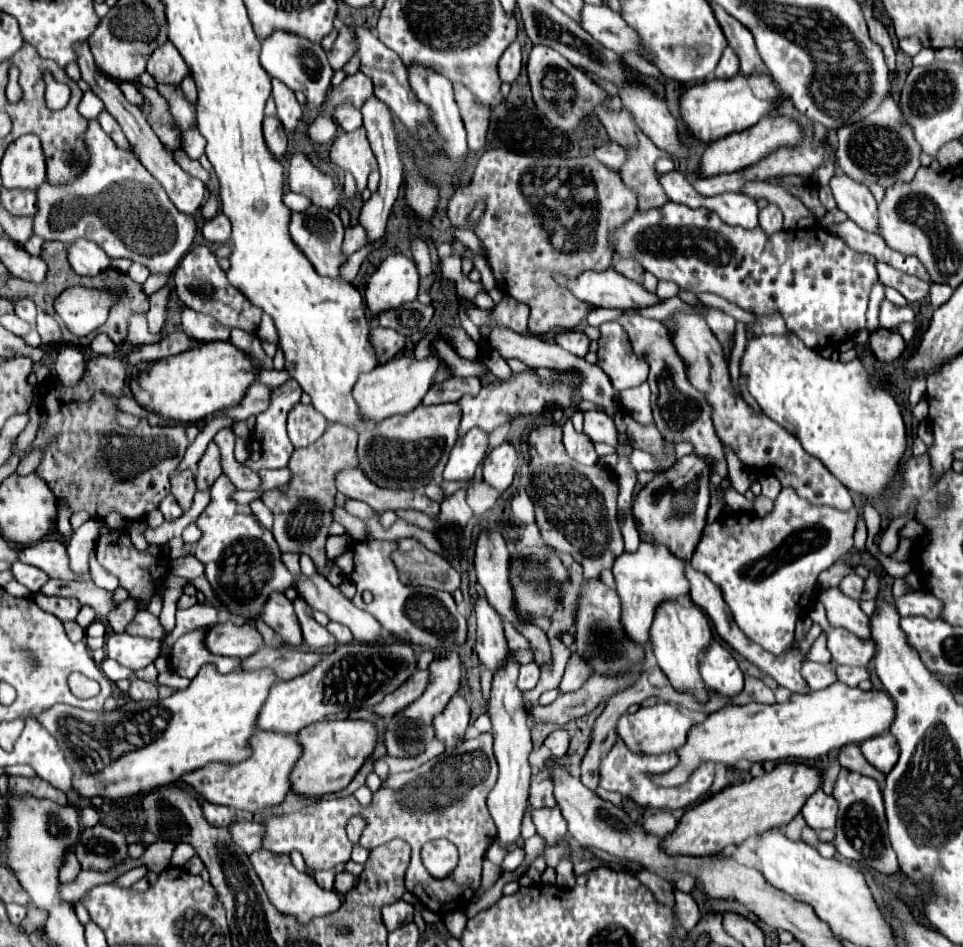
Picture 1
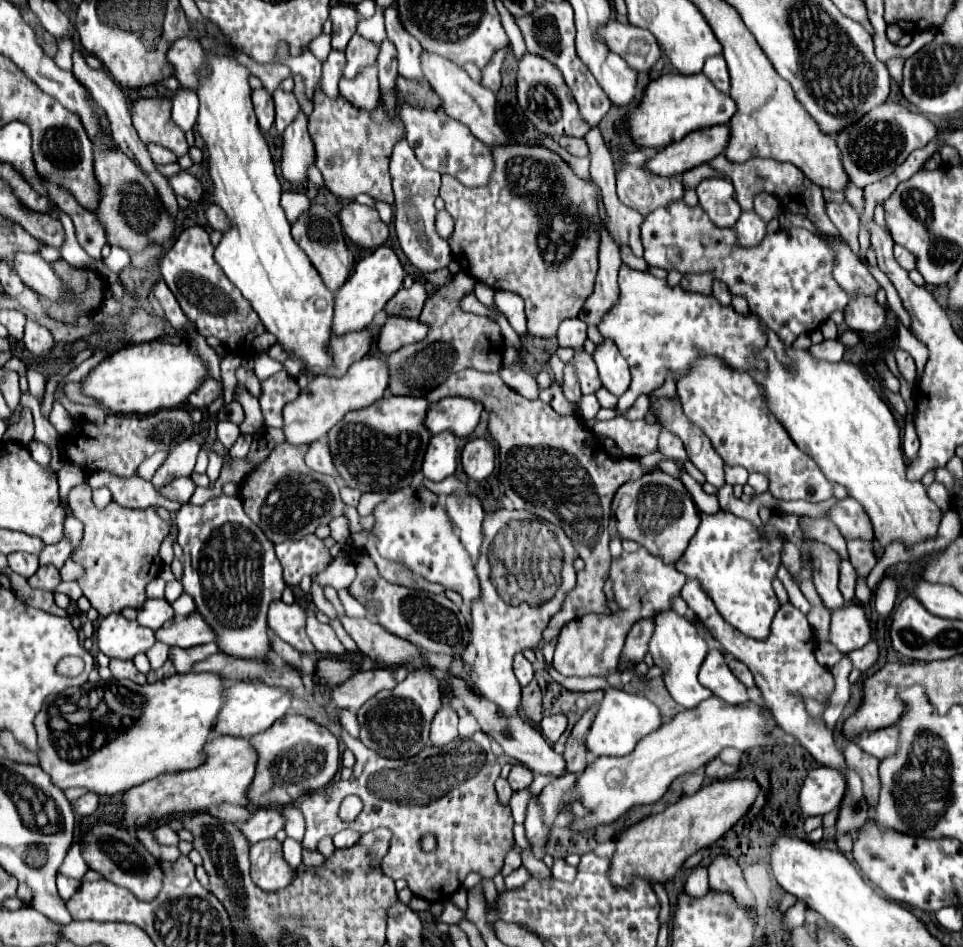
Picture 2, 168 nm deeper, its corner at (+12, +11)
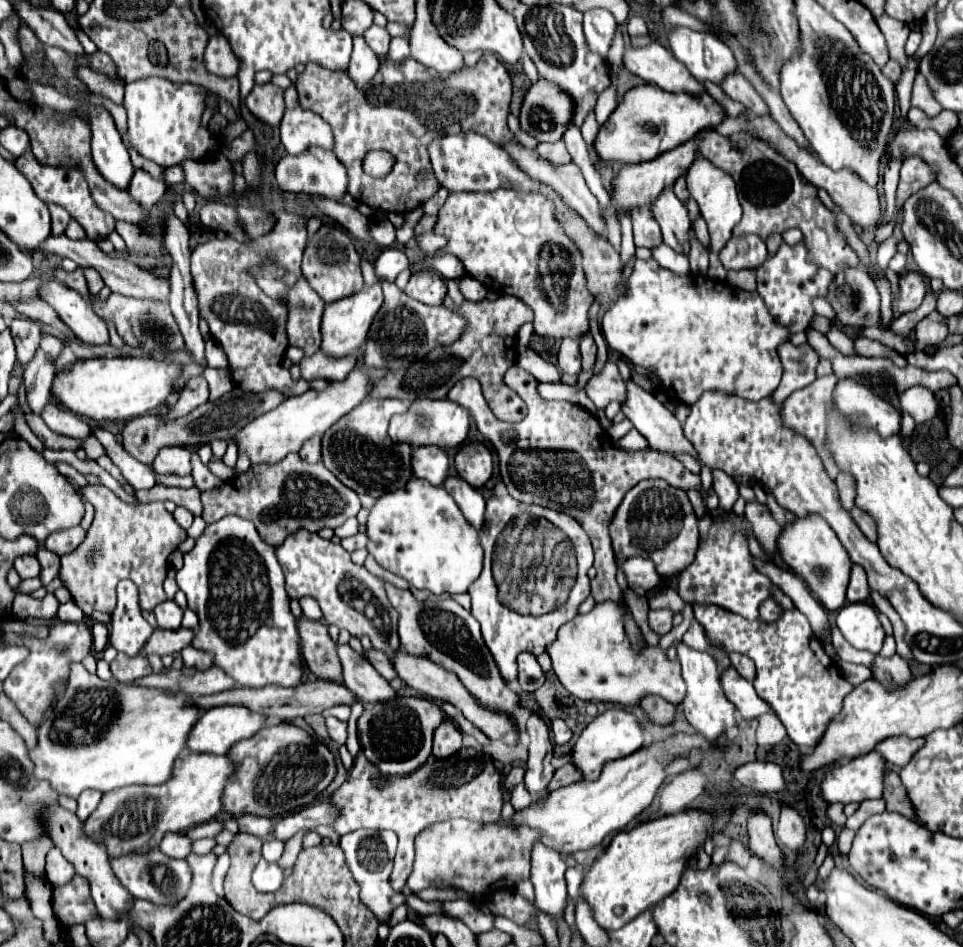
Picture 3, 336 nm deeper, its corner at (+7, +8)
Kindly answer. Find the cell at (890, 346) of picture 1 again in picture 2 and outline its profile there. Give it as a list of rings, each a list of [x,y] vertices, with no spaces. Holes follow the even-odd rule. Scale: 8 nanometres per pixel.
[[[852,297],[844,317],[846,325],[858,333],[876,333],[886,325],[886,309],[874,297]]]

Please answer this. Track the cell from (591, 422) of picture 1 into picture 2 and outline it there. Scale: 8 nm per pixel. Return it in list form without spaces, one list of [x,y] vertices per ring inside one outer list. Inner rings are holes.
[[[566,365],[566,367],[564,367],[564,385],[562,385],[562,391],[564,391],[564,397],[566,397],[568,401],[572,401],[572,403],[576,403],[576,405],[580,403],[582,393],[580,393],[580,385],[578,385],[574,373],[572,373],[572,365]]]

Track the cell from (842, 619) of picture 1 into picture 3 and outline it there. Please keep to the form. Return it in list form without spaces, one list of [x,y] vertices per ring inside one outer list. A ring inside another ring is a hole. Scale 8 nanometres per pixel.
[[[809,514],[805,518],[795,518],[777,536],[777,548],[779,548],[781,560],[789,566],[789,570],[807,584],[809,592],[827,610],[835,612],[847,602],[845,590],[849,584],[849,572],[853,564],[849,556],[845,556],[845,548],[841,548],[841,542],[837,540],[837,536],[833,536],[831,526],[821,516]]]

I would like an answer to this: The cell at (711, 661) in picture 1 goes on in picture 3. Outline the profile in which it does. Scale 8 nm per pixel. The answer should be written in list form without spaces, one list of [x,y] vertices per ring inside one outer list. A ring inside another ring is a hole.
[[[729,668],[727,672],[723,672],[721,686],[725,690],[725,696],[737,706],[741,718],[755,720],[763,714],[773,712],[773,708],[769,708],[769,704],[765,704],[765,700],[761,700],[757,696],[753,684],[747,682],[745,678],[741,678],[735,668]]]

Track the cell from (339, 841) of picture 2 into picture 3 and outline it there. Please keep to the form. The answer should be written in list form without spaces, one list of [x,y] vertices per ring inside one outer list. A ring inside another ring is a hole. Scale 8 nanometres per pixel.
[[[357,830],[357,832],[349,832],[341,836],[339,846],[345,852],[345,860],[347,866],[353,874],[353,878],[359,884],[361,890],[361,902],[377,916],[377,920],[383,924],[391,918],[393,910],[401,904],[405,904],[403,894],[395,892],[389,884],[389,876],[391,876],[391,868],[393,868],[393,858],[395,858],[395,850],[397,850],[397,834],[393,830]]]

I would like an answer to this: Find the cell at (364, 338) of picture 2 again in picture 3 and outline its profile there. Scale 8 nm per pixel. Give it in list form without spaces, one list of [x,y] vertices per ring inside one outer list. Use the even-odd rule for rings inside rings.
[[[315,352],[313,356],[305,356],[299,362],[299,368],[301,368],[301,378],[307,382],[315,378],[339,382],[339,380],[345,380],[345,376],[355,368],[355,364],[357,364],[355,356],[331,358],[331,356],[325,356],[323,352]]]

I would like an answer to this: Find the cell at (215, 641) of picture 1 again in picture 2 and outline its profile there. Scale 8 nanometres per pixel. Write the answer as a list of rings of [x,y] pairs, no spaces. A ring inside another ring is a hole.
[[[194,611],[188,617],[174,615],[156,631],[156,639],[164,641],[170,647],[176,645],[176,647],[188,649],[188,647],[216,641],[216,633],[206,623],[206,619],[198,611]]]

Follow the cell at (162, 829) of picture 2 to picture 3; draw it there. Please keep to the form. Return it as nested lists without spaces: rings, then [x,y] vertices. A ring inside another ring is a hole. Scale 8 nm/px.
[[[212,820],[209,823],[203,823],[196,828],[192,829],[187,835],[192,840],[198,840],[202,838],[215,838],[218,834],[225,830],[222,823]]]

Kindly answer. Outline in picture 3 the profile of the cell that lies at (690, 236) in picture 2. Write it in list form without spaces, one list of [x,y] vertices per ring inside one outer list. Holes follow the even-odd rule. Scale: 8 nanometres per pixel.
[[[783,242],[779,252],[757,270],[757,292],[763,296],[771,316],[775,316],[777,322],[789,326],[791,334],[795,334],[809,326],[809,320],[815,314],[811,300],[815,296],[825,298],[831,278],[831,272],[825,272],[823,268],[817,268],[815,264],[807,262],[807,248],[803,242],[799,242],[797,246],[787,246]]]

